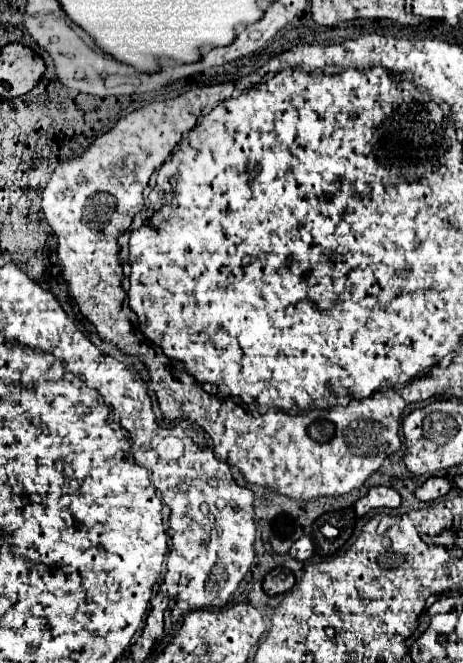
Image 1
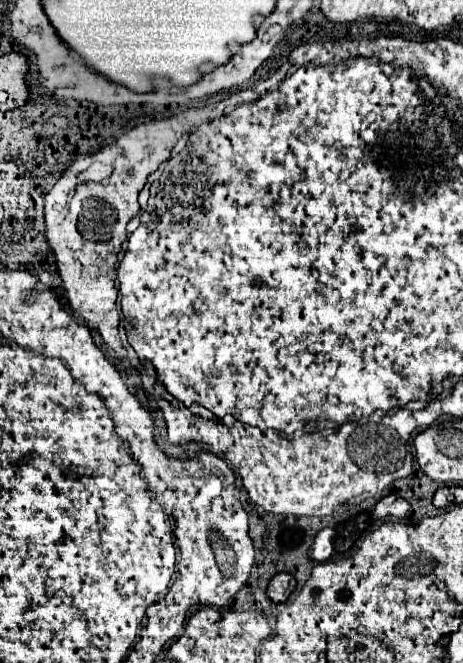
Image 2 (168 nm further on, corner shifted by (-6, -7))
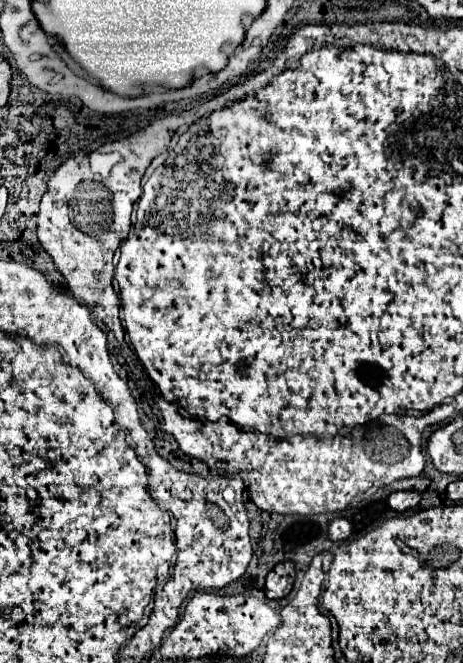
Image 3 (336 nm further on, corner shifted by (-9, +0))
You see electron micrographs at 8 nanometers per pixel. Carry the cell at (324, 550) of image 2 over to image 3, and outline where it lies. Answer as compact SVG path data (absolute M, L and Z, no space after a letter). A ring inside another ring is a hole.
M337 517L329 525L329 539L331 541L345 541L351 535L351 523L345 517Z

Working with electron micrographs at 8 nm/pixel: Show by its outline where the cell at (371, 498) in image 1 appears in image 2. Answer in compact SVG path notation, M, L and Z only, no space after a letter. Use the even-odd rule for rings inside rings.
M390 494L390 496L382 498L382 500L374 506L372 518L376 518L376 520L380 520L380 518L384 518L384 516L404 518L404 516L408 514L408 510L410 510L410 504L408 504L404 498L396 496L396 494Z

